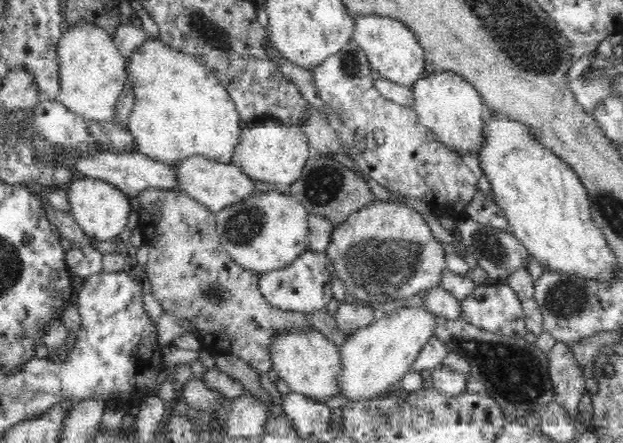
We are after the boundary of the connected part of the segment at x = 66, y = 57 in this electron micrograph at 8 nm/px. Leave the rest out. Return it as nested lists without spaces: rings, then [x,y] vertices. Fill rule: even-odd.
[[[84,22],[79,25],[66,30],[59,44],[58,101],[71,112],[83,115],[85,120],[115,123],[120,94],[128,78],[126,58],[104,29]]]

